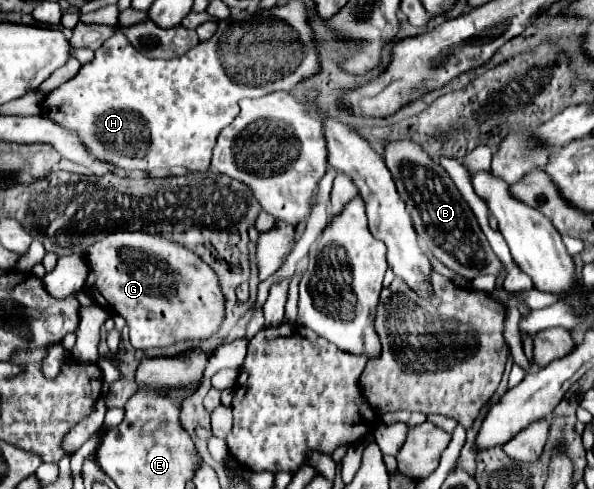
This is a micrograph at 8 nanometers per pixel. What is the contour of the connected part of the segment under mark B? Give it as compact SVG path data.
M396 141L386 143L384 161L394 177L400 197L406 203L408 213L412 215L414 229L418 231L420 243L448 269L456 271L460 277L472 281L480 275L498 275L504 273L502 263L486 243L484 233L480 231L476 217L472 215L466 201L460 197L452 179L442 165L434 163L416 143Z

